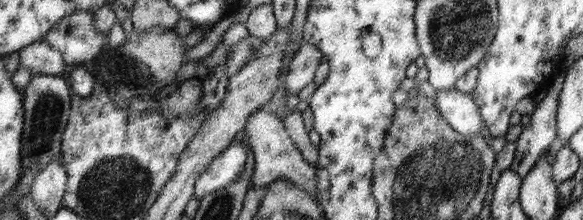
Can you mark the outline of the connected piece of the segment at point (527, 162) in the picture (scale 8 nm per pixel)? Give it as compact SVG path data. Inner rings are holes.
M565 67L554 75L548 95L535 106L533 115L526 120L523 132L516 141L514 162L510 170L516 173L518 181L526 177L536 161L546 153L558 137L557 127L555 127L556 102L558 89L563 86L564 80Z

